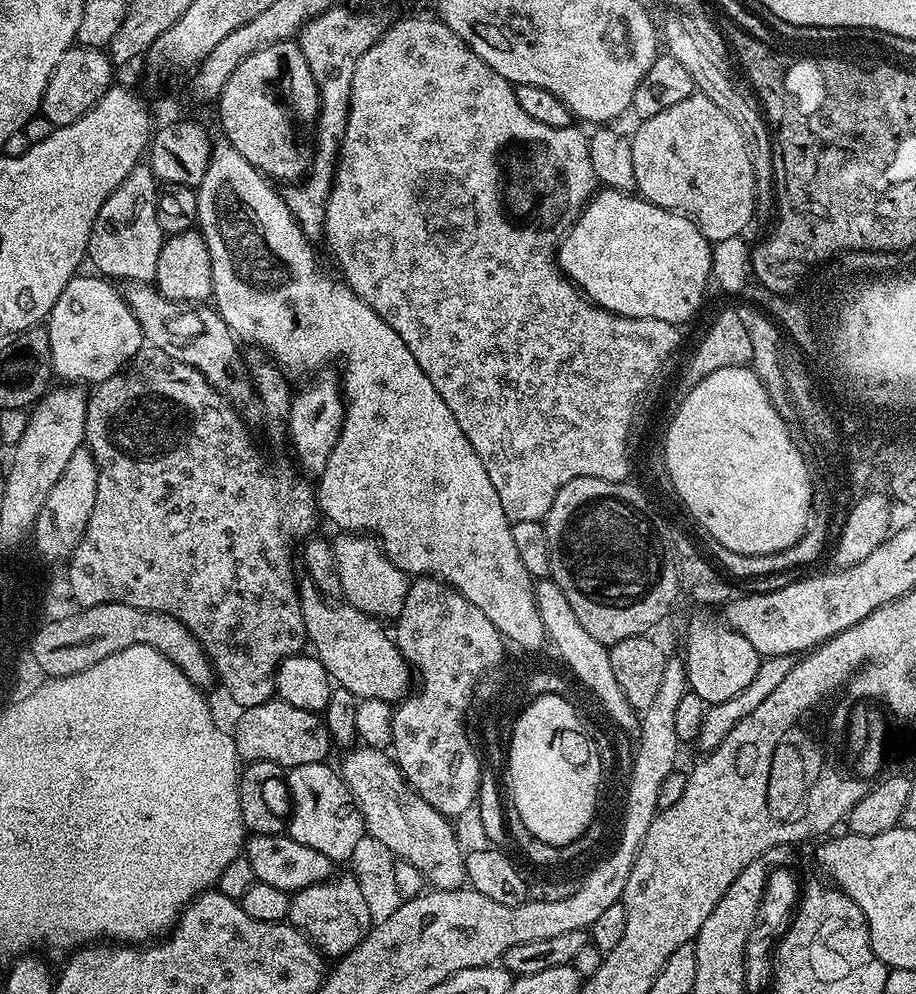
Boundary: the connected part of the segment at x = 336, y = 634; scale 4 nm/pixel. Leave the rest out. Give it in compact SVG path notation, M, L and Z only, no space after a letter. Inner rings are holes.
M311 578L301 579L298 587L308 644L339 687L350 690L357 701L378 698L391 705L409 695L414 684L413 669L400 652L393 633L389 629L387 632L377 617L368 616L353 604L333 602L318 590Z

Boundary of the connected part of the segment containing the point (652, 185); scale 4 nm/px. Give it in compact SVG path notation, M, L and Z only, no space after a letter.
M694 94L637 125L630 139L635 191L643 199L688 216L709 242L747 233L752 211L758 207L756 171L750 166L738 126L730 122L722 106Z

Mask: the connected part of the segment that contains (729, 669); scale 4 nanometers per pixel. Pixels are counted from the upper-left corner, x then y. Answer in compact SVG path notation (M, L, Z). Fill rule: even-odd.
M696 616L688 624L688 633L684 636L684 653L682 653L684 669L688 675L688 687L698 698L704 700L705 705L711 706L718 702L726 702L734 698L734 694L742 694L746 690L747 684L758 674L758 666L761 662L761 656L738 634L735 630L728 627L727 623L715 620L712 616Z

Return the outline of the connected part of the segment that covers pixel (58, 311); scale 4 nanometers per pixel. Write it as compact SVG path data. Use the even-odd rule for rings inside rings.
M77 274L66 290L62 290L46 321L52 371L72 386L101 384L120 371L146 344L138 318L134 318L125 302L123 291L99 274L84 275Z

